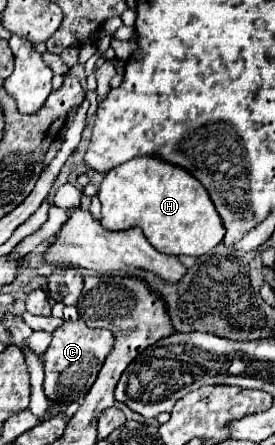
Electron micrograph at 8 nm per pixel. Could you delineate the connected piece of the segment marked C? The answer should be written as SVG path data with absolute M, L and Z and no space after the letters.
M82 319L64 321L52 333L52 341L42 355L46 399L60 401L60 403L74 403L84 399L88 387L94 383L104 363L104 357L112 349L112 343L114 343L114 335L106 329L90 329L82 323Z

